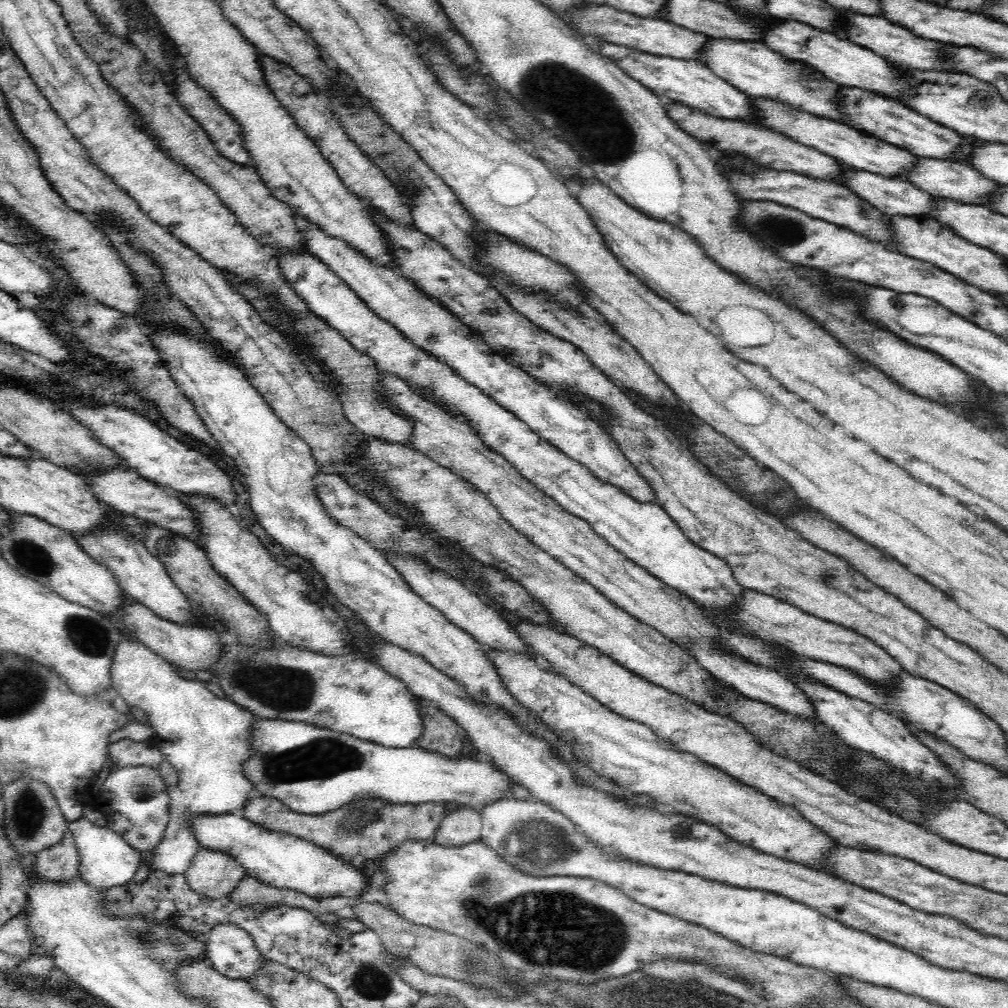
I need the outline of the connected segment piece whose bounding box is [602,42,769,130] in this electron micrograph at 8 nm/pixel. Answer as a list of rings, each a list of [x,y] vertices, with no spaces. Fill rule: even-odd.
[[[606,42],[603,45],[602,56],[616,62],[618,67],[623,68],[632,79],[640,82],[644,87],[668,96],[674,103],[682,103],[714,118],[745,122],[769,130],[766,123],[760,123],[762,117],[758,117],[754,109],[753,97],[738,91],[738,88],[713,74],[708,66],[680,59],[652,57]]]

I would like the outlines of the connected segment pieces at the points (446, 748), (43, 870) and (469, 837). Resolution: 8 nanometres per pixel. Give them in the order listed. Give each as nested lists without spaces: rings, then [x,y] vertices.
[[[422,702],[420,715],[424,719],[424,734],[415,746],[442,753],[446,757],[455,757],[462,748],[462,730],[458,723],[442,712],[435,704]]]
[[[66,830],[64,840],[54,848],[42,850],[31,858],[31,878],[39,882],[64,884],[77,876],[78,851],[72,835]]]
[[[471,808],[450,809],[429,840],[444,848],[460,847],[481,836],[480,812]]]

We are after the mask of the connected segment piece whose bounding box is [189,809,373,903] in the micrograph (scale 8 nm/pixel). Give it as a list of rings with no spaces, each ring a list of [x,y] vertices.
[[[243,809],[225,813],[196,813],[189,818],[190,834],[200,849],[219,852],[242,867],[245,876],[263,882],[276,890],[293,890],[317,901],[349,898],[358,902],[372,888],[372,877],[362,866],[347,862],[321,846],[290,833],[264,829],[248,820]]]

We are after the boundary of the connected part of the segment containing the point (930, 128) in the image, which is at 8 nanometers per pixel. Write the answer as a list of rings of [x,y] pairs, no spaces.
[[[843,87],[840,92],[840,111],[844,115],[844,124],[912,152],[922,159],[950,160],[971,166],[970,160],[975,157],[973,148],[977,140],[974,137],[962,136],[958,131],[942,126],[930,117],[875,92]]]

